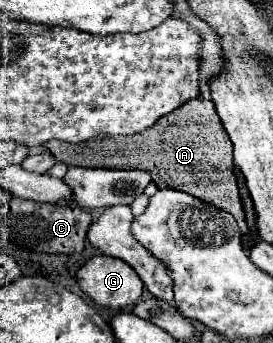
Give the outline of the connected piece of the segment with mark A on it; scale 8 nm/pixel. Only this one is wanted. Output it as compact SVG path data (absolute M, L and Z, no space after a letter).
M193 99L173 113L161 117L153 127L131 137L107 135L83 143L65 143L51 139L43 143L45 153L53 155L57 163L93 169L143 169L151 173L159 189L177 189L189 193L227 211L235 217L241 231L247 231L245 213L241 207L235 175L233 175L233 145L221 125L211 101Z

